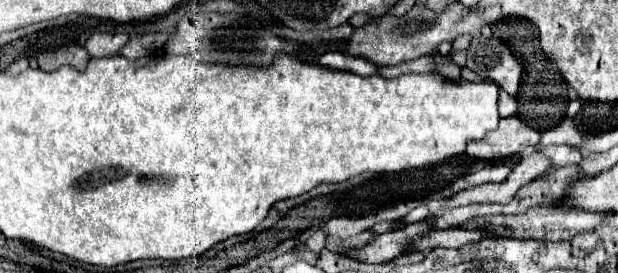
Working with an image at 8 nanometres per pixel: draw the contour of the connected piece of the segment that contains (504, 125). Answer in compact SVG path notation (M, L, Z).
M516 115L502 117L494 131L488 131L484 139L470 141L466 153L476 159L506 159L532 151L540 143L540 135L526 127Z

